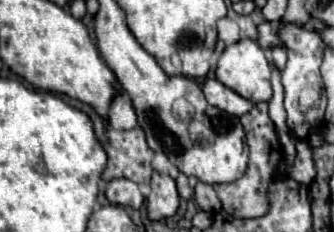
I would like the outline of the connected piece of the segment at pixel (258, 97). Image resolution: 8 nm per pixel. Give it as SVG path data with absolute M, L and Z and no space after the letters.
M240 40L228 46L216 68L216 78L252 104L272 98L270 74L264 50L254 40Z

